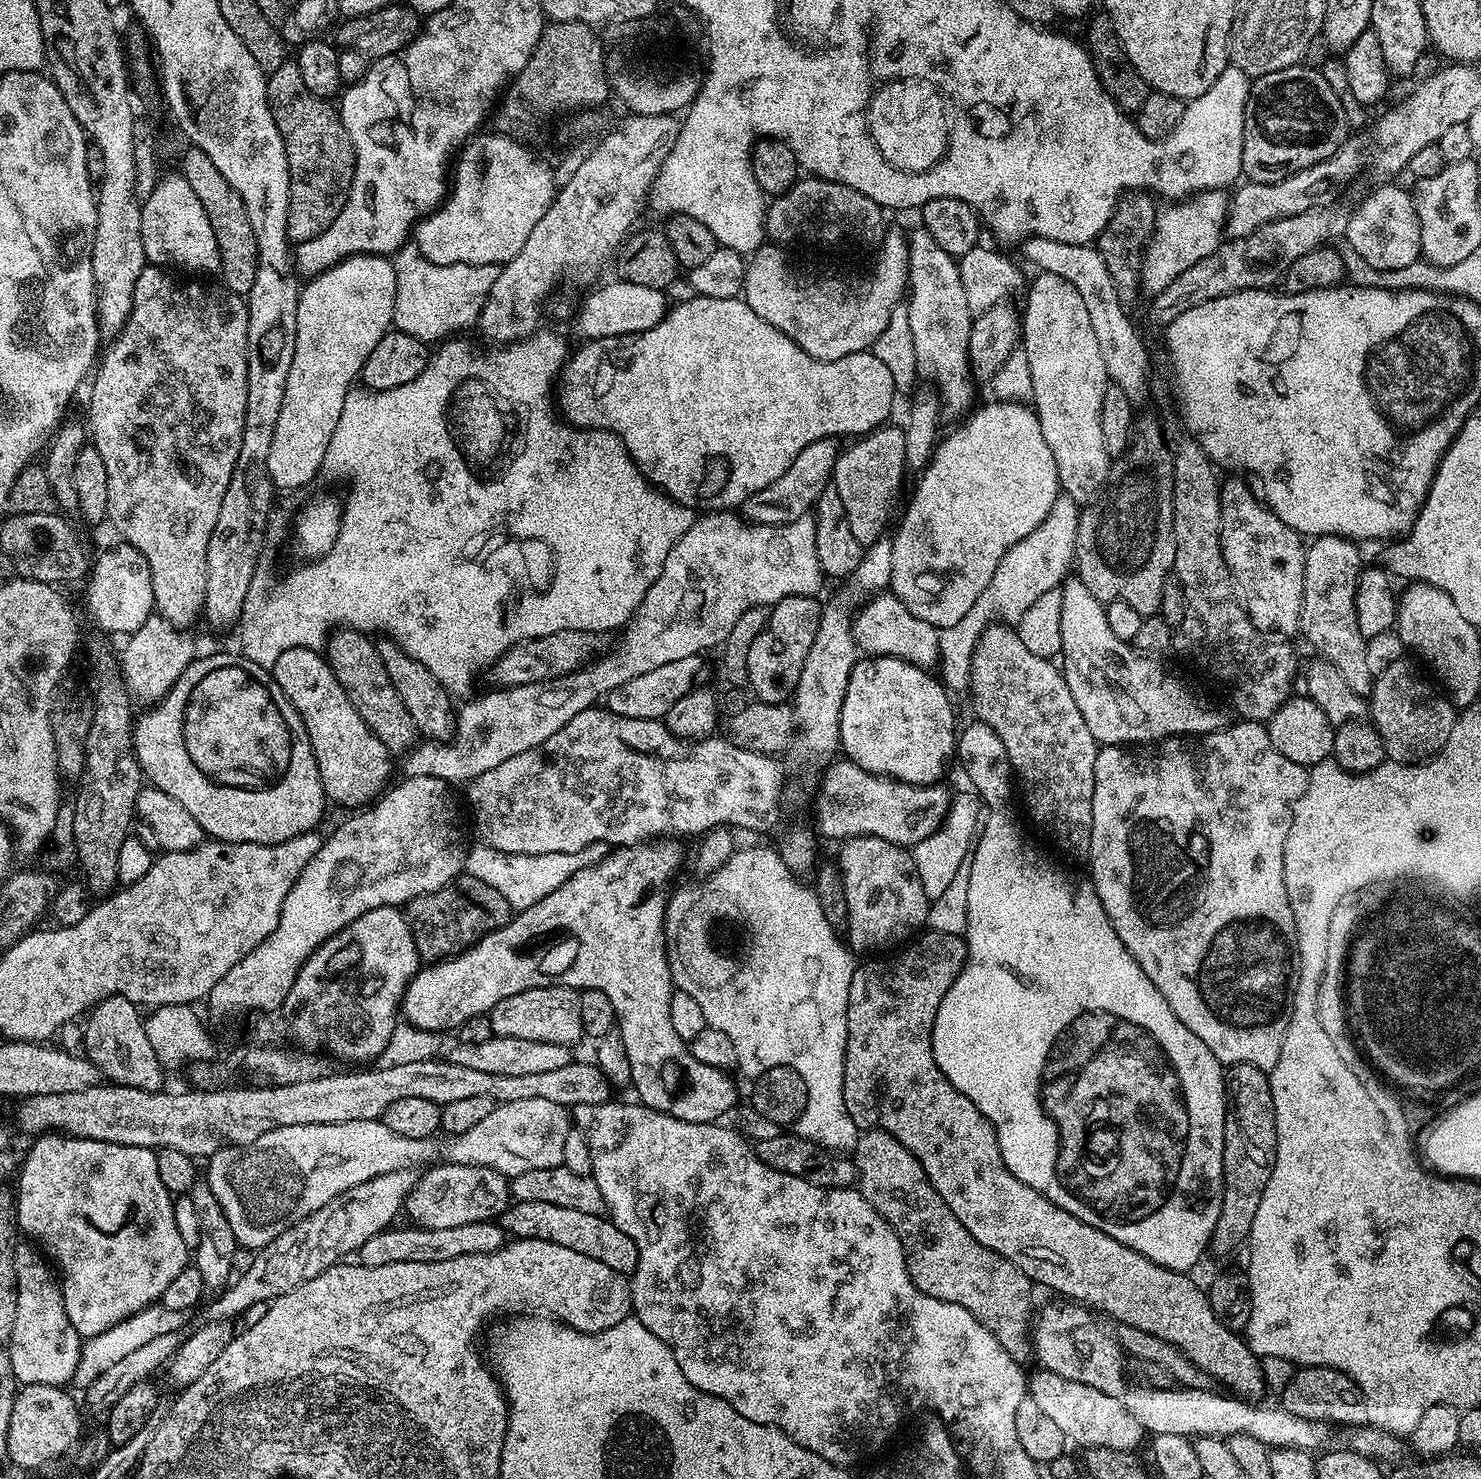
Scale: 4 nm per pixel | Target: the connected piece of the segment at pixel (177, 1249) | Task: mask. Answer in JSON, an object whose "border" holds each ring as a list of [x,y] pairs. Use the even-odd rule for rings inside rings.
{"border":[[[57,1131],[37,1135],[33,1140],[36,1141],[24,1160],[22,1156],[20,1177],[14,1187],[16,1223],[23,1235],[25,1232],[33,1236],[28,1238],[37,1245],[44,1244],[43,1251],[50,1260],[52,1255],[70,1326],[82,1338],[97,1336],[126,1317],[155,1305],[170,1282],[189,1267],[190,1244],[180,1233],[176,1208],[172,1205],[174,1197],[162,1186],[162,1178],[158,1178],[153,1149],[83,1140]]]}

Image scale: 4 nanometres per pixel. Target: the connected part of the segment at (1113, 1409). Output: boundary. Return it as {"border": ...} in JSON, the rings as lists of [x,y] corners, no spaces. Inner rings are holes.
{"border":[[[1036,1370],[1026,1380],[1026,1392],[1034,1398],[1034,1402],[1046,1413],[1053,1422],[1062,1430],[1065,1441],[1080,1444],[1081,1449],[1094,1446],[1110,1446],[1110,1450],[1122,1450],[1123,1452],[1136,1452],[1139,1444],[1146,1440],[1146,1433],[1140,1419],[1131,1407],[1127,1408],[1125,1402],[1118,1396],[1107,1396],[1102,1390],[1094,1390],[1094,1386],[1086,1386],[1082,1382],[1070,1382],[1070,1378],[1062,1378],[1053,1372]]]}

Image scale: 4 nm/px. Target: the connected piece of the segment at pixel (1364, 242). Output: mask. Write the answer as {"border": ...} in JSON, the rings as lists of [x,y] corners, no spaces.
{"border":[[[1384,182],[1381,188],[1376,188],[1360,204],[1357,212],[1353,211],[1348,217],[1348,230],[1346,241],[1369,264],[1372,268],[1377,268],[1380,272],[1400,272],[1403,268],[1408,268],[1412,263],[1415,265],[1421,259],[1420,251],[1420,227],[1416,212],[1412,208],[1412,198],[1407,191],[1395,188],[1395,183]]]}

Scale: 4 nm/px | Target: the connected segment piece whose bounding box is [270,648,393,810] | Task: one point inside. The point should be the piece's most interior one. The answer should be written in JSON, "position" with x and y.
{"position":[354,764]}

